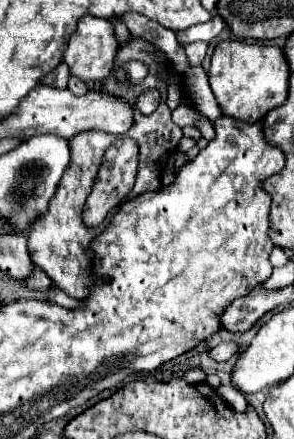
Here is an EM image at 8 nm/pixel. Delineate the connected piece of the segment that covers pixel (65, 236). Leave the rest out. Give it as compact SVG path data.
M82 132L70 138L70 150L72 150L70 170L66 170L66 174L62 176L58 194L54 196L54 202L50 202L50 210L46 212L46 218L34 222L34 230L30 230L28 234L28 250L32 262L50 276L56 288L78 300L84 300L94 284L94 270L92 270L94 256L88 252L88 246L98 236L98 228L84 226L82 210L88 194L92 192L104 150L112 142L116 142L116 136L102 132Z

